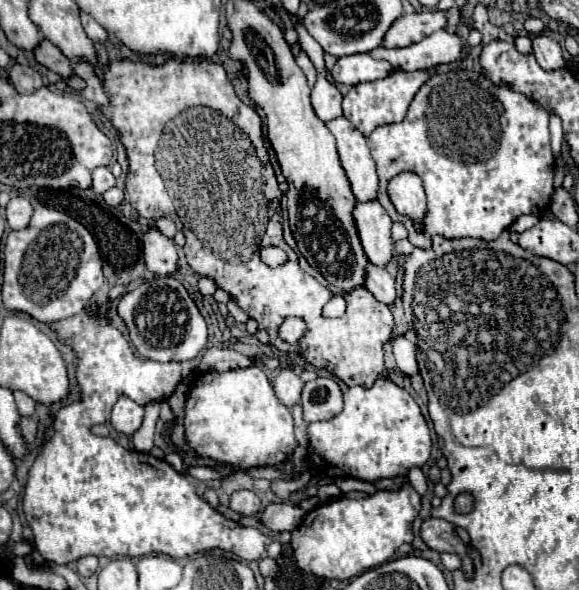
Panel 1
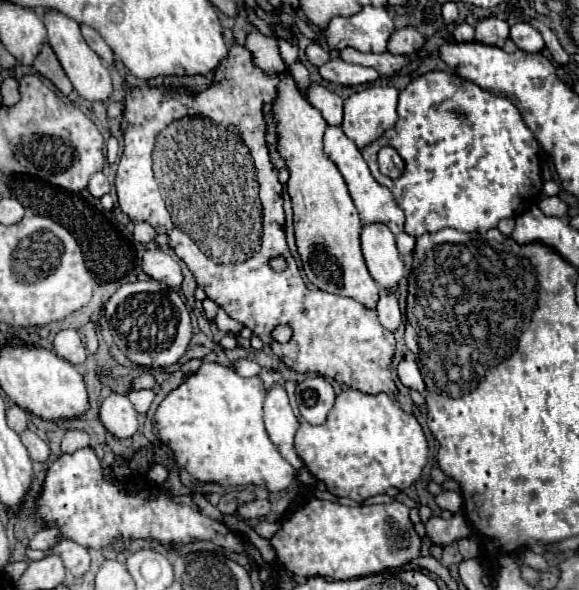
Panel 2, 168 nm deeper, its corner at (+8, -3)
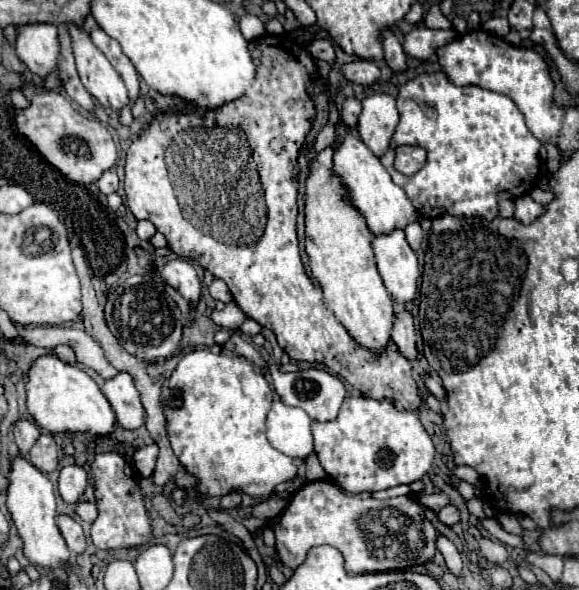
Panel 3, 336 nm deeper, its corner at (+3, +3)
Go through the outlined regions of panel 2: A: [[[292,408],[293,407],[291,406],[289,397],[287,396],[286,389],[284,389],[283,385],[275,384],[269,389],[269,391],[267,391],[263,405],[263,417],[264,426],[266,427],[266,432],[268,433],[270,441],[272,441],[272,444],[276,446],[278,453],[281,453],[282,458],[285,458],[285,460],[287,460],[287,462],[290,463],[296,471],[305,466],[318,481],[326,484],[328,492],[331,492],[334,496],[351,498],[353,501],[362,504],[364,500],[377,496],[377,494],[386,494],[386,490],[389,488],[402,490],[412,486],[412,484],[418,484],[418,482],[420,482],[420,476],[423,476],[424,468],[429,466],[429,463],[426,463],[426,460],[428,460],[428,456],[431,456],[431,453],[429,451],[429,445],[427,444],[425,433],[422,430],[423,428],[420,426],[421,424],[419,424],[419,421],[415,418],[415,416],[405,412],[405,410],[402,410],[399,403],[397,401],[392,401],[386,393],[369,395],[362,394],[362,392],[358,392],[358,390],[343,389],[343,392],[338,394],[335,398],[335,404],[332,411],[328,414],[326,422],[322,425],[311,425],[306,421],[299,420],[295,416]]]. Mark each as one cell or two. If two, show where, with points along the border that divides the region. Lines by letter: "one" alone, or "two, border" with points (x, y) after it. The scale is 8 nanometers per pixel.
A: two, border (301, 421), (294, 434), (294, 449), (305, 465)

